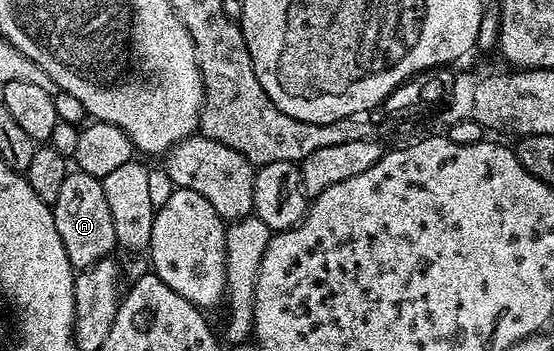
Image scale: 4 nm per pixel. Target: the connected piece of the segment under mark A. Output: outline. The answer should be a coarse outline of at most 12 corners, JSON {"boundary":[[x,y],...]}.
{"boundary":[[69,170],[50,206],[73,268],[117,250],[101,180]]}

